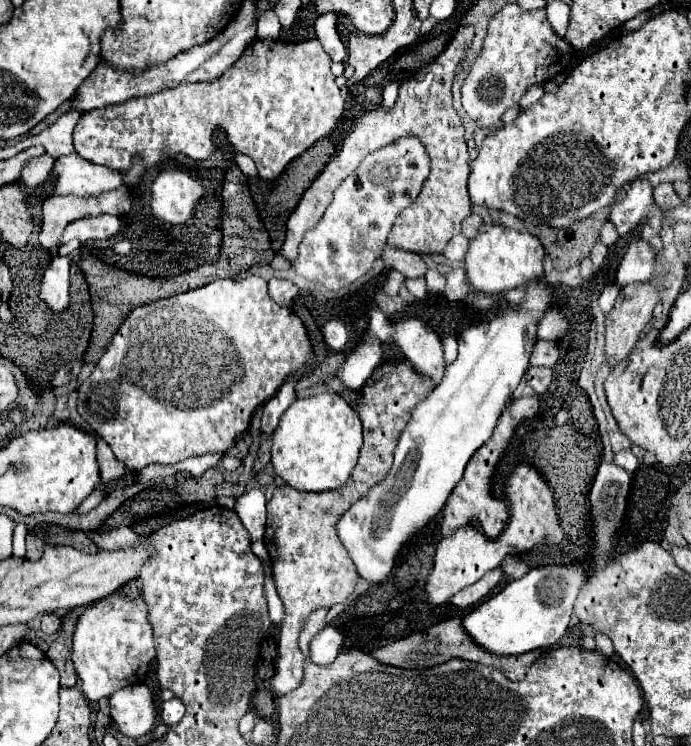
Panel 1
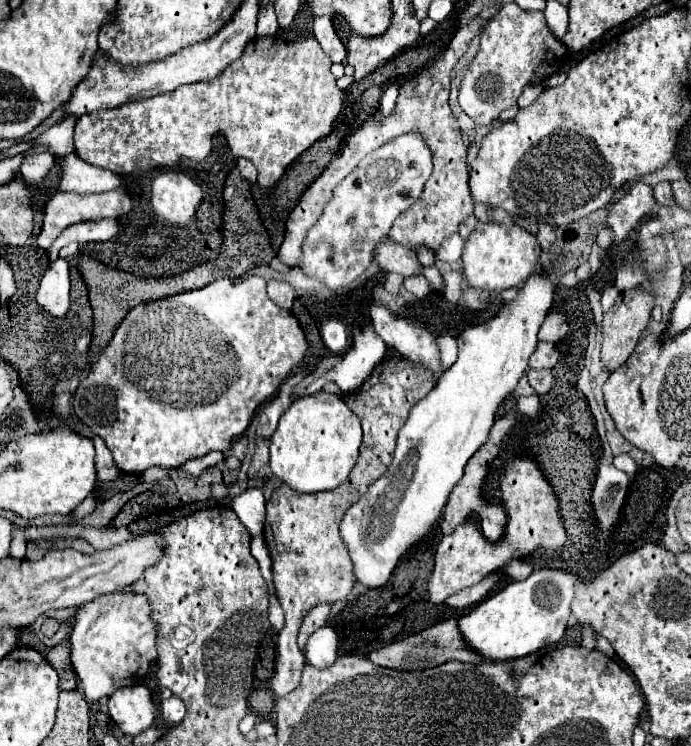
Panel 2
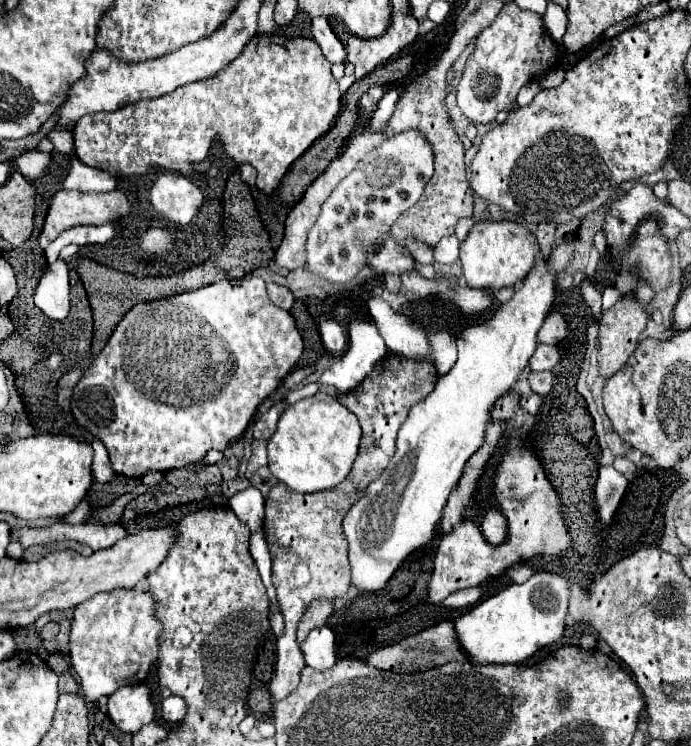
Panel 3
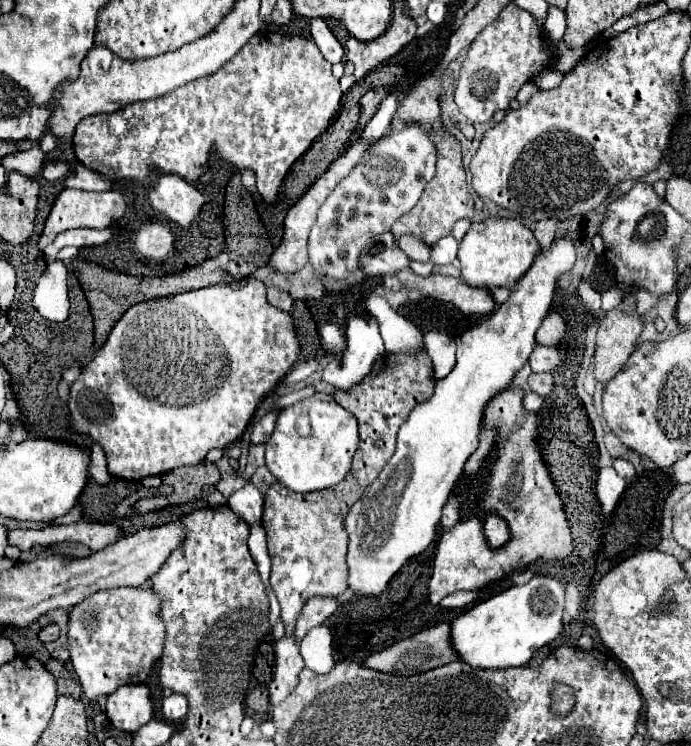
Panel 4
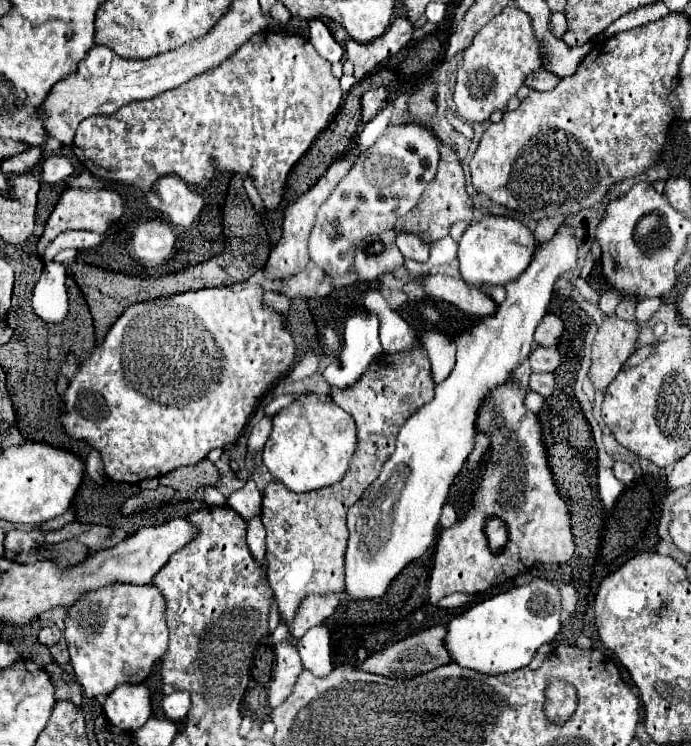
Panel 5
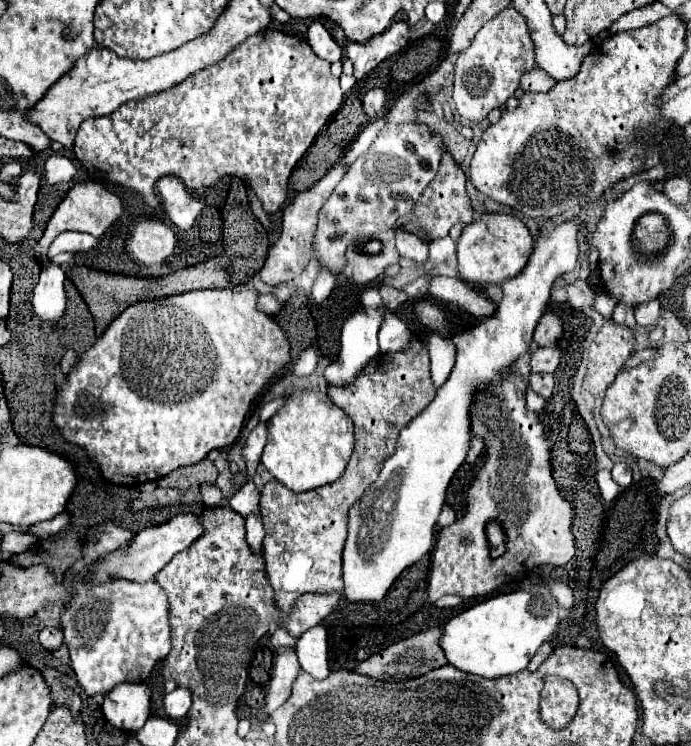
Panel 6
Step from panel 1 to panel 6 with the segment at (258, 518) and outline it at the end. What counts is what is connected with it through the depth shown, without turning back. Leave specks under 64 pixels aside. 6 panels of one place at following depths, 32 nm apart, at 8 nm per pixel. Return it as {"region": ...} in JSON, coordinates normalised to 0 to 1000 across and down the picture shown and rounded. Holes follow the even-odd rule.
{"region":[[[356,646],[344,660],[339,660],[336,662],[336,668],[333,668],[333,678],[344,686],[344,689],[350,689],[353,694],[356,692],[362,692],[365,686],[373,686],[373,681],[376,681],[376,660],[373,660],[373,654],[365,649],[365,646]]]}

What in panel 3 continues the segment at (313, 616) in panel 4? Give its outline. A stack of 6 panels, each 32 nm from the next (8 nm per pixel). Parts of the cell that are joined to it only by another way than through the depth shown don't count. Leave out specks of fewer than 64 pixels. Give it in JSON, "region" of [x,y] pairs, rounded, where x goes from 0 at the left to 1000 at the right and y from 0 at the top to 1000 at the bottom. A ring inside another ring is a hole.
{"region":[[[452,807],[452,812],[446,812],[446,818],[440,820],[443,826],[431,836],[431,863],[437,863],[437,858],[443,858],[449,845],[472,836],[472,828],[478,826],[480,812],[483,812],[480,807]]]}

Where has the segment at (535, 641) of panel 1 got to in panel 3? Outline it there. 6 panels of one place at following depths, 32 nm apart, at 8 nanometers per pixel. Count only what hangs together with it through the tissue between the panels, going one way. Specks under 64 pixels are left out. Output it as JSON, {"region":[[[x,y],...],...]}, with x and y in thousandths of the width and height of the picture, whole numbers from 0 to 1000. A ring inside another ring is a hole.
{"region":[[[779,767],[758,783],[738,783],[718,799],[689,810],[660,831],[660,850],[669,871],[686,890],[753,890],[784,866],[802,863],[816,850],[825,775]]]}

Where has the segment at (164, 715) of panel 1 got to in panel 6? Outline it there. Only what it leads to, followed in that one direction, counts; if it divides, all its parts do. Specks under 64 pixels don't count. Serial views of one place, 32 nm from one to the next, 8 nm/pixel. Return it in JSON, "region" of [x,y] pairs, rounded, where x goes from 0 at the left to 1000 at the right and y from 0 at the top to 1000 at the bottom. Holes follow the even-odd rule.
{"region":[[[255,922],[252,928],[240,930],[240,936],[237,936],[237,952],[249,965],[266,962],[269,954],[275,952],[275,944],[278,944],[275,925],[269,925],[269,922]]]}

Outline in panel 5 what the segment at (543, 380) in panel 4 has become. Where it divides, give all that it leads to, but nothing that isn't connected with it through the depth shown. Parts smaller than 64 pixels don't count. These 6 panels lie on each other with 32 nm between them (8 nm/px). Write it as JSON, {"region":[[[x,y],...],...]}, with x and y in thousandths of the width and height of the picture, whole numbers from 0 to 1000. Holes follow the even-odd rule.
{"region":[[[799,499],[799,501],[770,501],[770,504],[767,504],[767,523],[770,523],[770,525],[779,525],[787,536],[790,536],[793,531],[799,531],[802,515],[805,515],[802,499]]]}

